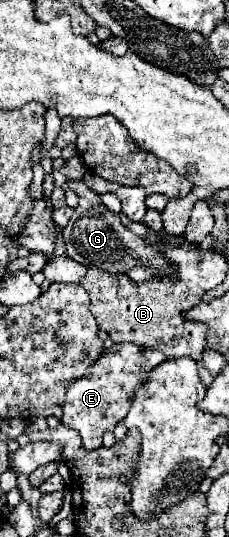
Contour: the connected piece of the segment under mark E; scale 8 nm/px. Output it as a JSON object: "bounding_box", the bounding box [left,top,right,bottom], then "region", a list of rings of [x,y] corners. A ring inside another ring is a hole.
{"bounding_box":[60,343,158,451],"region":[[[134,343],[112,345],[88,369],[88,375],[82,375],[76,383],[68,387],[64,399],[64,415],[60,423],[80,433],[84,449],[88,451],[98,449],[102,445],[104,433],[112,431],[126,417],[134,391],[142,385],[142,377],[146,377],[148,371],[152,371],[156,365],[158,351],[136,347]]]}

